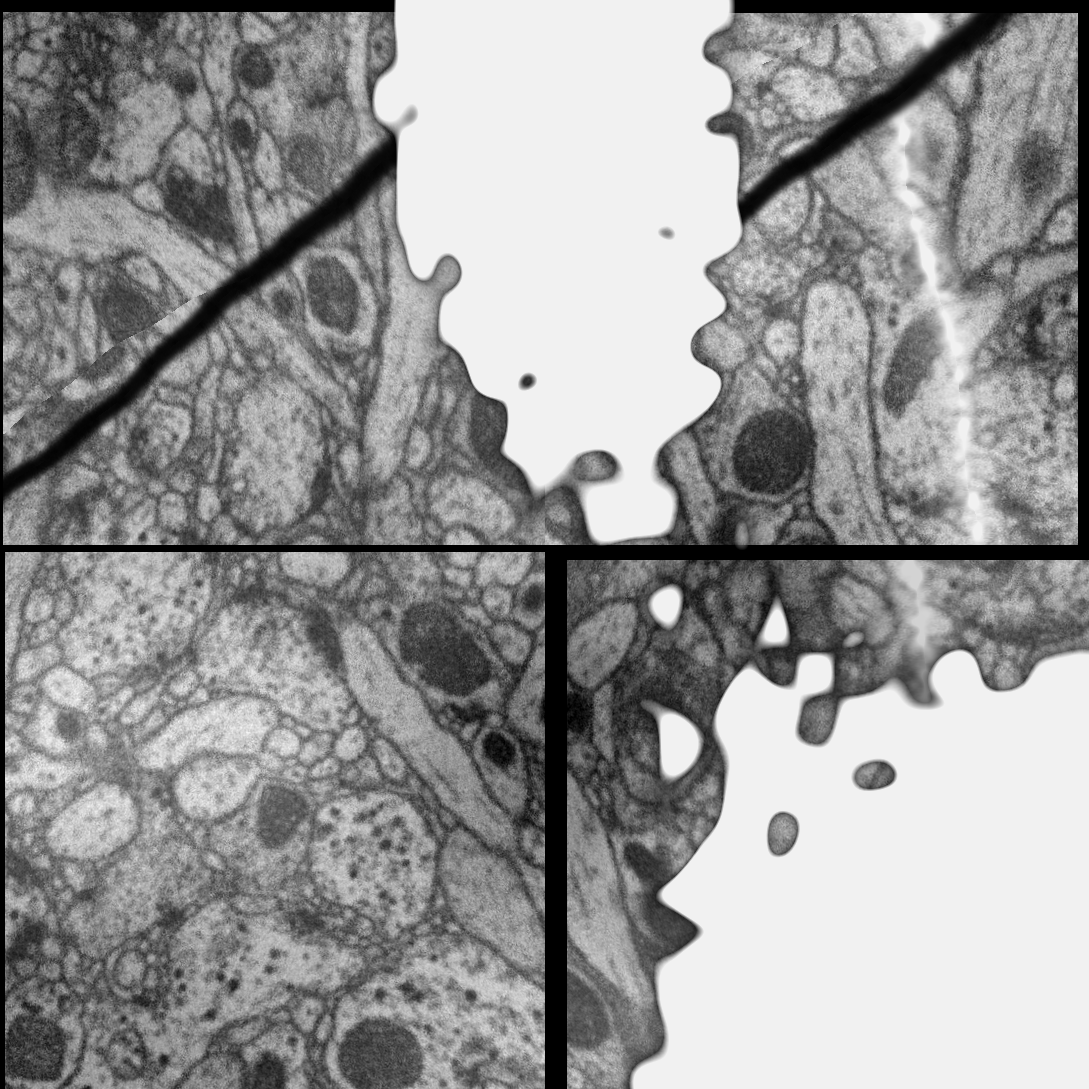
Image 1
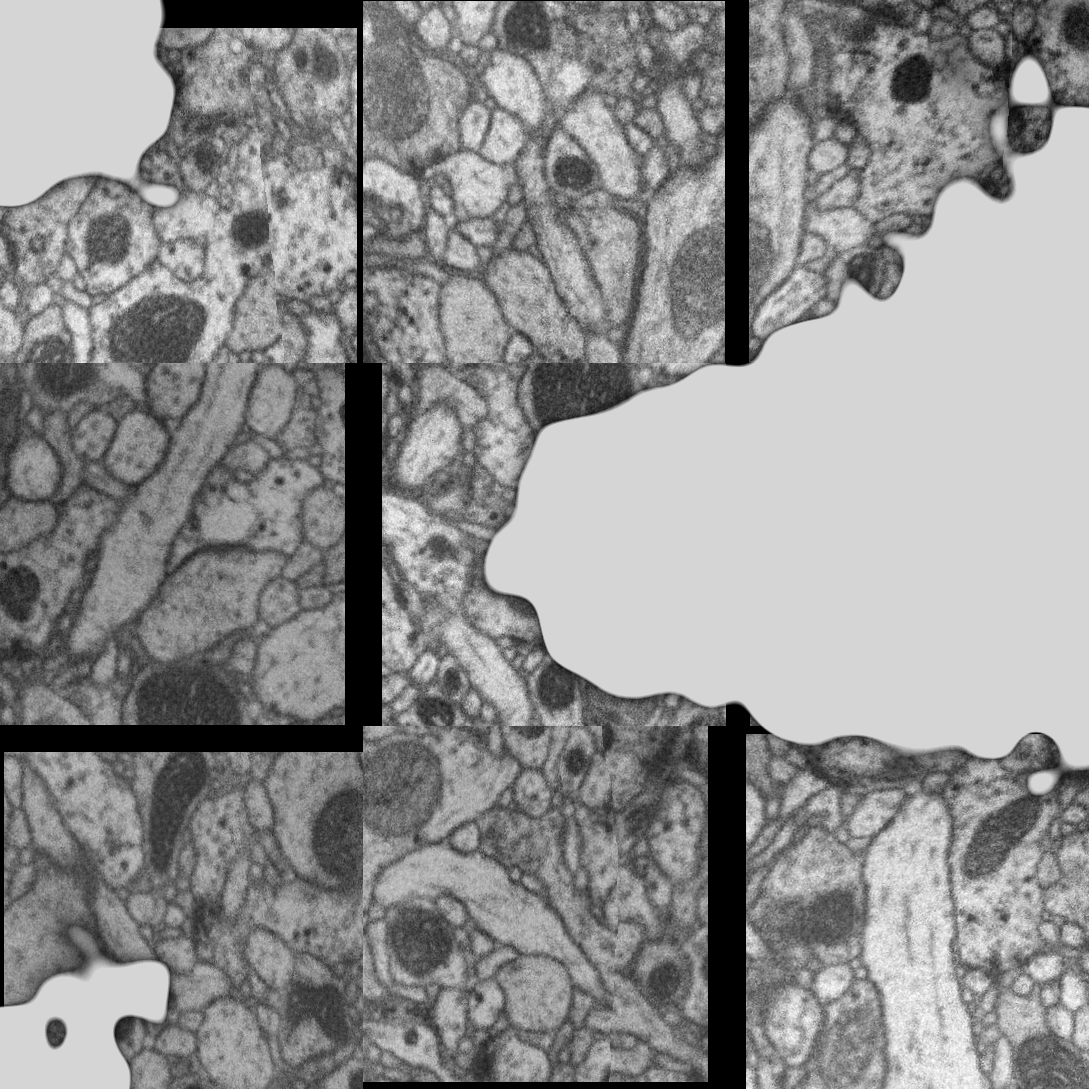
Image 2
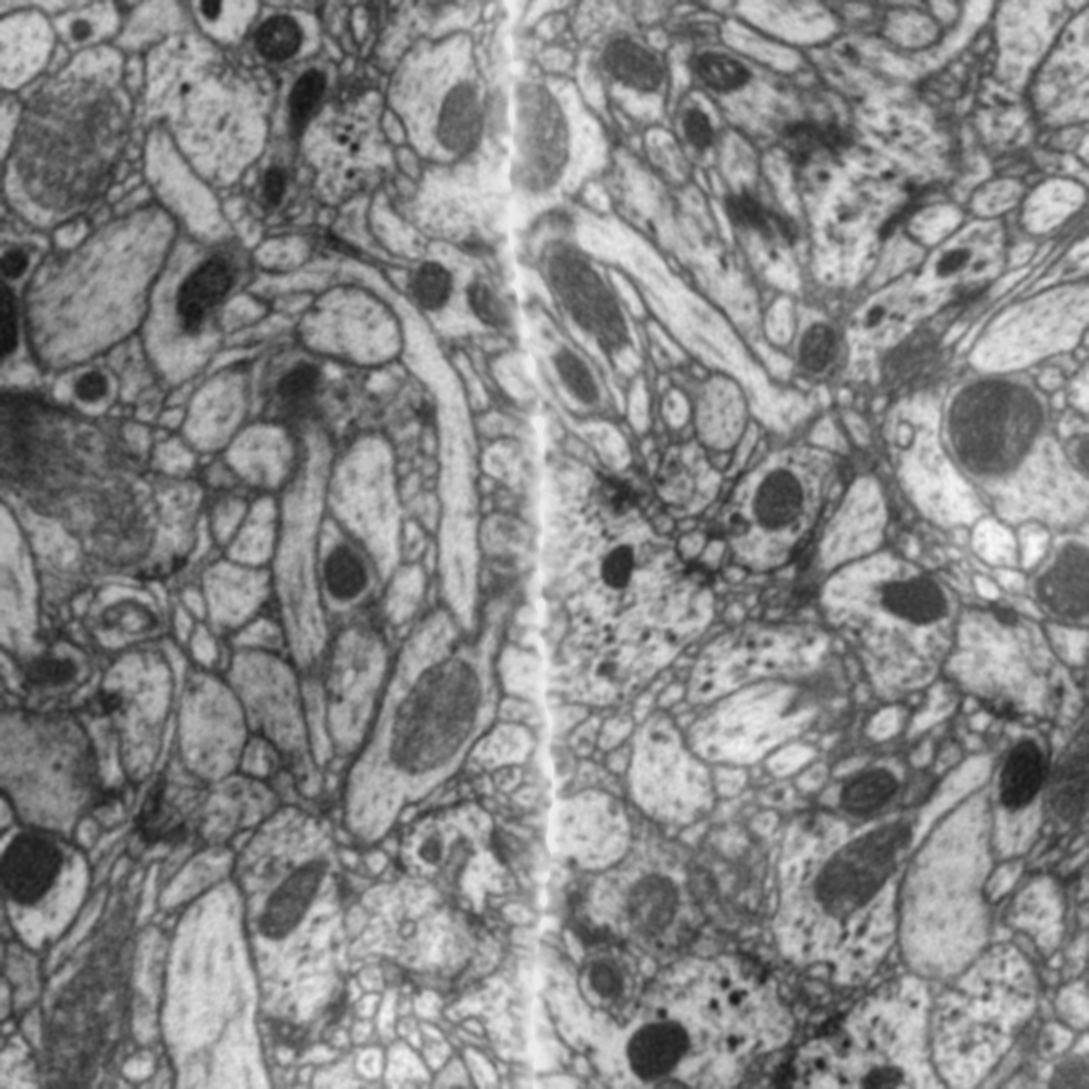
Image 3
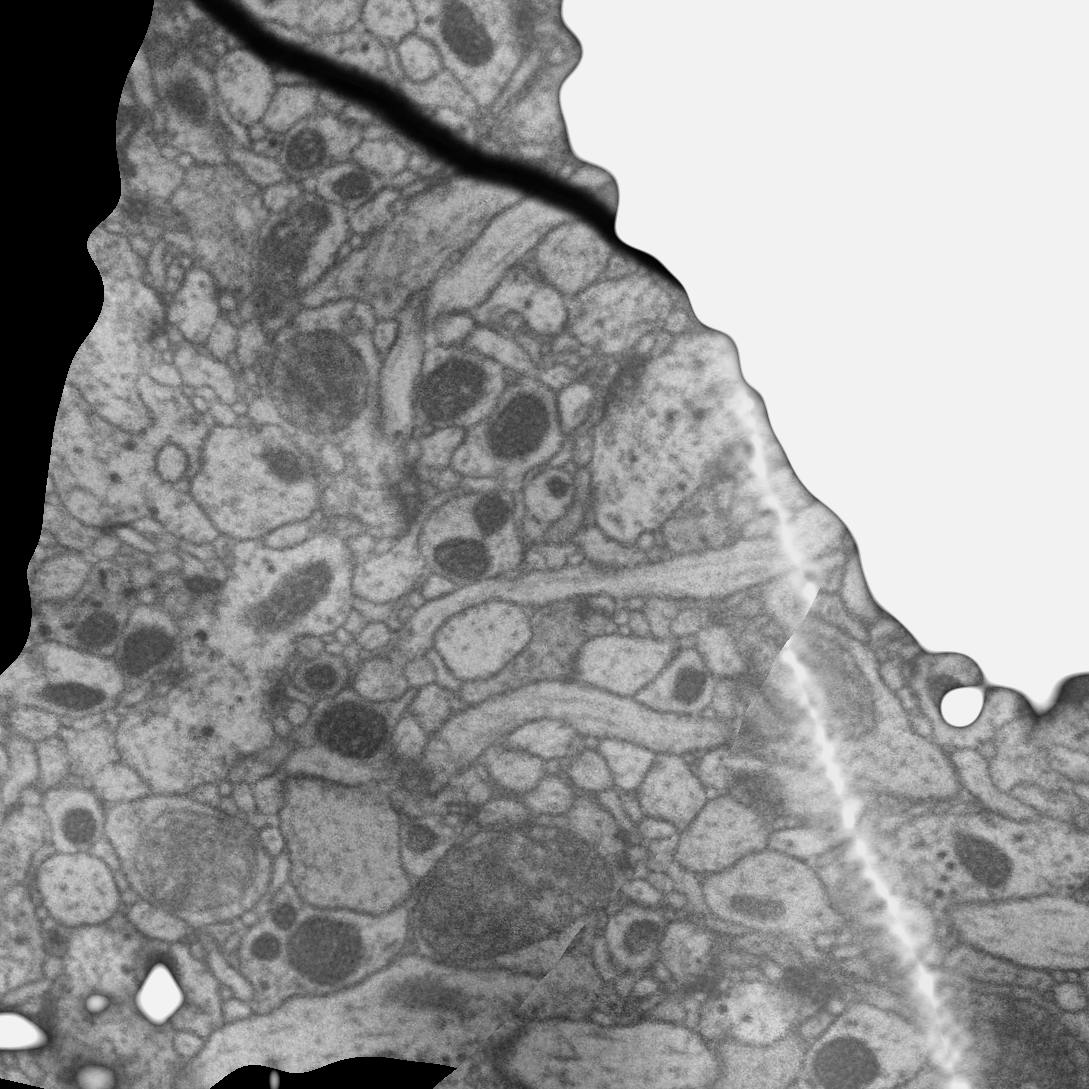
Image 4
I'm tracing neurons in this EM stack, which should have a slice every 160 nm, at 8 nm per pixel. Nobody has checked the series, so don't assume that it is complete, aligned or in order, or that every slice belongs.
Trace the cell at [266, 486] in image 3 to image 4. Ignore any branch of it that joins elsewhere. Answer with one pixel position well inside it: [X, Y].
[547, 739]

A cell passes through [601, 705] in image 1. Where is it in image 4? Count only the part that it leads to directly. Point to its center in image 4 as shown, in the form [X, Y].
[156, 924]

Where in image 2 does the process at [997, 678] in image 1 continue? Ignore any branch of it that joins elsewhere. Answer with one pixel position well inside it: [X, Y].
[259, 811]

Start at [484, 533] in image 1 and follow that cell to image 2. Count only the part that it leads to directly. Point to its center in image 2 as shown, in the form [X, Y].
[504, 446]

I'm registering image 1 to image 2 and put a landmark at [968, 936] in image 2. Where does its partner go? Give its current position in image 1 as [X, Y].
[900, 477]

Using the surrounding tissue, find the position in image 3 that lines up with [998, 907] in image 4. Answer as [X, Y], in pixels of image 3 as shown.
[227, 951]

